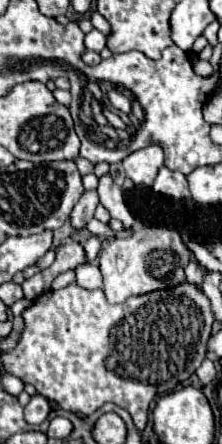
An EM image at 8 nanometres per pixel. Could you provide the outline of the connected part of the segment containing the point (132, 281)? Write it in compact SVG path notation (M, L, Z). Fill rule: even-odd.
M144 226L130 238L114 238L100 250L100 270L104 276L104 294L110 304L122 304L130 296L150 294L154 290L174 288L186 282L184 268L188 266L192 254L184 246L176 230L162 226Z

